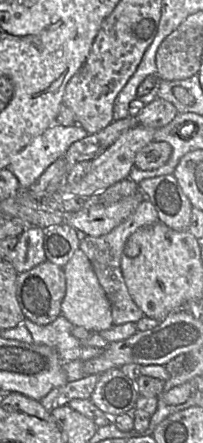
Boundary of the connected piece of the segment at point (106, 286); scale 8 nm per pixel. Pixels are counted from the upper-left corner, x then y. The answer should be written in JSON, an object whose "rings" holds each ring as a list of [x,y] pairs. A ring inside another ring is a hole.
{"rings":[[[145,199],[123,223],[110,233],[99,237],[86,236],[80,241],[80,250],[90,260],[98,281],[110,302],[113,325],[122,325],[129,322],[137,323],[145,316],[128,291],[122,273],[121,258],[130,236],[140,228],[156,222],[159,222],[157,210],[150,201]]]}

